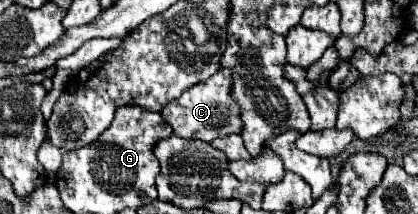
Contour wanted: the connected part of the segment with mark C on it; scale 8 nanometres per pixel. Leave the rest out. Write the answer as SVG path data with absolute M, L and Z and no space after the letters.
M223 68L221 72L213 74L205 84L195 84L193 88L185 90L177 100L161 110L161 116L171 124L173 134L181 138L199 138L205 142L213 142L215 138L225 138L229 134L241 134L241 108L237 100L231 96L231 70Z

